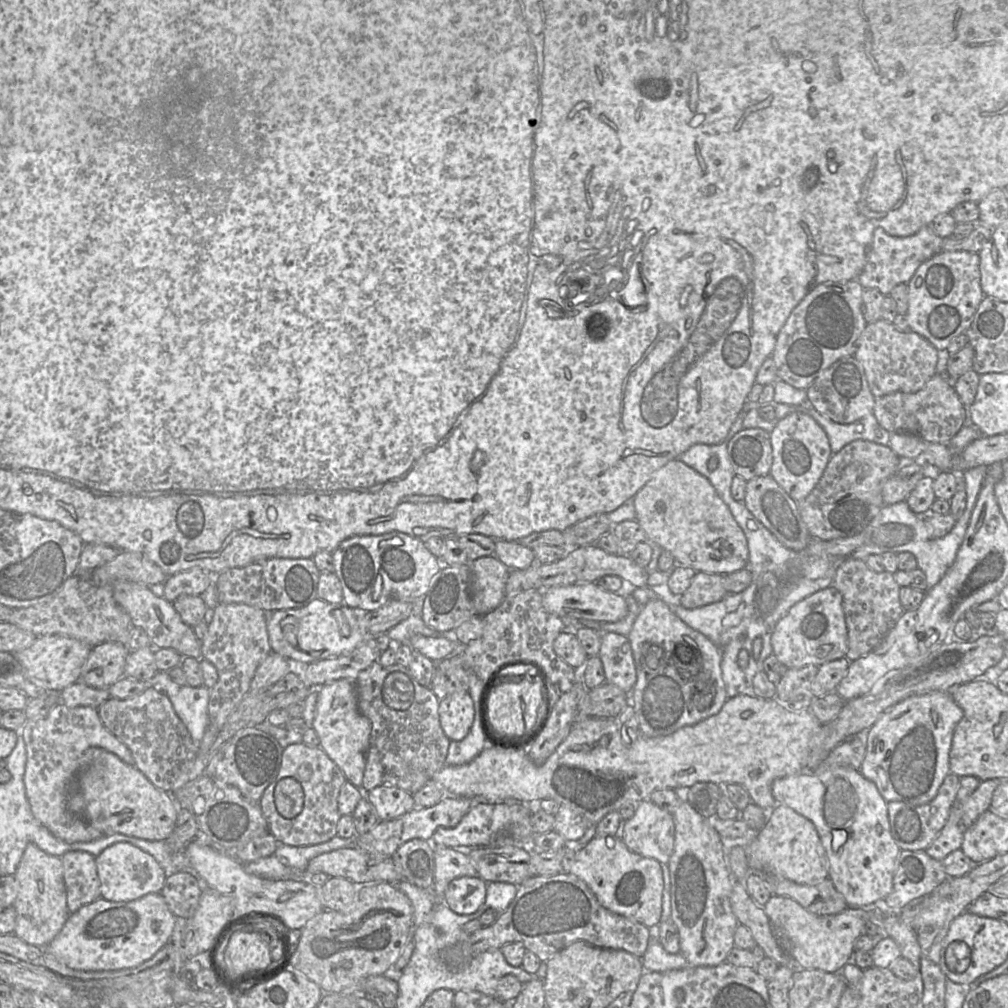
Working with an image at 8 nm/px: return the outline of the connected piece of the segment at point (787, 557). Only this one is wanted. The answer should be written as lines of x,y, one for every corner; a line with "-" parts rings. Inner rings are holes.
729,441
719,444
695,444
680,454
678,459
710,481
743,530
749,549
745,568
751,572
751,583
741,592
728,593
722,600
698,608
687,609
681,604
668,605
683,622
701,632
721,649
722,678
728,698
740,694
754,695
753,678
757,672
762,671
764,660
773,653
771,636
778,621
794,604
832,585
836,570
846,559
865,560
872,554
881,555
887,551
896,554
911,552
917,559
918,567
926,575
928,589
935,586
956,559
988,467
980,465
964,472
958,472
959,477
964,478
966,483
966,507
951,531
941,538
931,538
923,514
913,512
904,500
884,505
873,520
854,536
836,539
821,539
811,536
808,545
803,550
794,551
784,546
749,511
743,501
737,501
732,497
731,484
735,472
728,456
728,443
-
711,456
716,456
718,459
717,467
714,470
708,468
708,460
-
756,637
762,639
762,649
759,654
753,652
753,640
-
742,649
746,650
749,655
749,661
745,668
741,668
738,663
738,654

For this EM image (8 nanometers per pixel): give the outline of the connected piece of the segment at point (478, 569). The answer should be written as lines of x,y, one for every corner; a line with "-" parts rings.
494,555
472,561
471,599
478,616
497,608
505,597
505,586
510,569

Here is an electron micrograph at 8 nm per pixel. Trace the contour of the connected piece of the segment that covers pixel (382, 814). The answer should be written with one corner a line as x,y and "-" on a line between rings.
395,786
375,787
366,793
366,798
381,821
396,819
415,808
413,794

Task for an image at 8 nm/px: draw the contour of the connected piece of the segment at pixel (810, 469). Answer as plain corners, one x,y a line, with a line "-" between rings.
793,410
786,417
776,420
770,433
772,465
770,475
796,501
804,499
816,486
832,456
829,440
823,428
807,413

